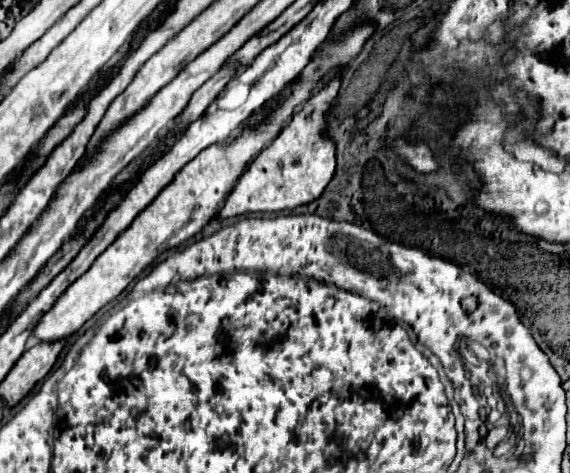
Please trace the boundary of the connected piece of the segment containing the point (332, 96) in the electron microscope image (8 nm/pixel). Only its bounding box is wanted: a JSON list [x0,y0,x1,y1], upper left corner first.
[218,70,346,218]

